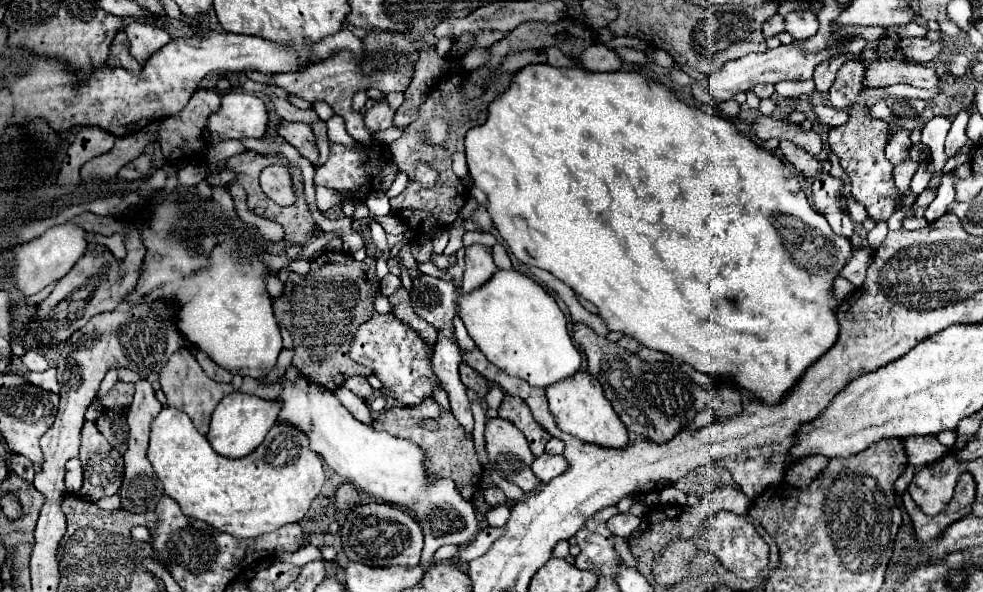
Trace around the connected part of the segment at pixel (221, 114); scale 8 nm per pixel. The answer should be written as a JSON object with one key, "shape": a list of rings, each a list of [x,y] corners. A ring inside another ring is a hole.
{"shape":[[[231,92],[221,98],[219,112],[209,118],[209,140],[261,140],[269,126],[269,112],[261,98],[245,92]]]}

